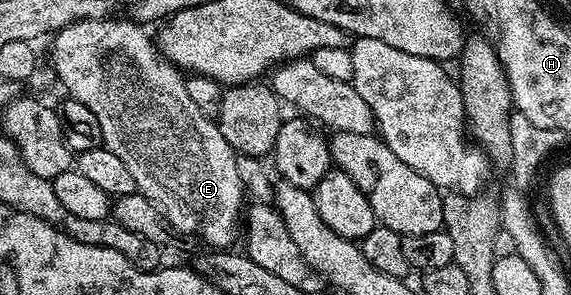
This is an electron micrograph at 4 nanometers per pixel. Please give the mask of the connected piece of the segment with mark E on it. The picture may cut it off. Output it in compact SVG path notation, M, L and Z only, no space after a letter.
M110 17L108 19L84 19L83 21L75 21L71 25L62 27L60 31L52 36L53 39L53 67L57 70L57 75L61 78L61 83L65 86L65 95L70 99L79 101L79 105L87 105L87 109L91 109L91 113L95 113L95 118L99 121L99 133L101 134L101 142L111 153L115 153L115 157L119 157L119 161L123 161L123 165L127 165L127 170L131 173L131 177L135 177L135 185L138 192L146 195L149 200L165 214L165 220L173 226L174 232L185 235L198 235L203 242L209 243L213 249L229 249L234 246L233 243L239 239L239 224L243 219L243 206L241 207L241 195L243 196L243 185L239 181L239 169L237 168L238 154L233 150L231 145L227 145L227 141L223 137L223 133L218 129L216 122L210 116L199 113L195 101L191 101L191 97L187 97L187 89L185 88L185 79L182 72L174 67L168 59L164 58L155 46L151 35L148 35L144 26L138 25L132 21L117 21L117 18Z

